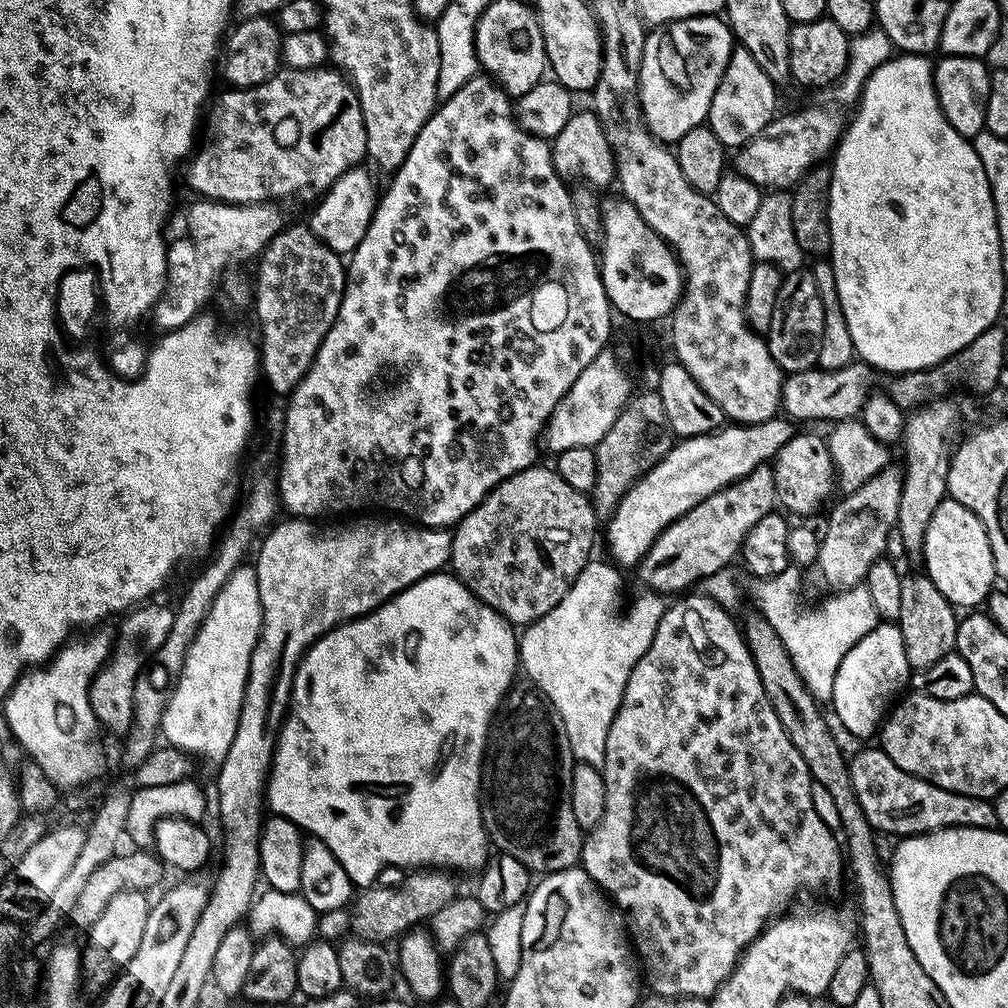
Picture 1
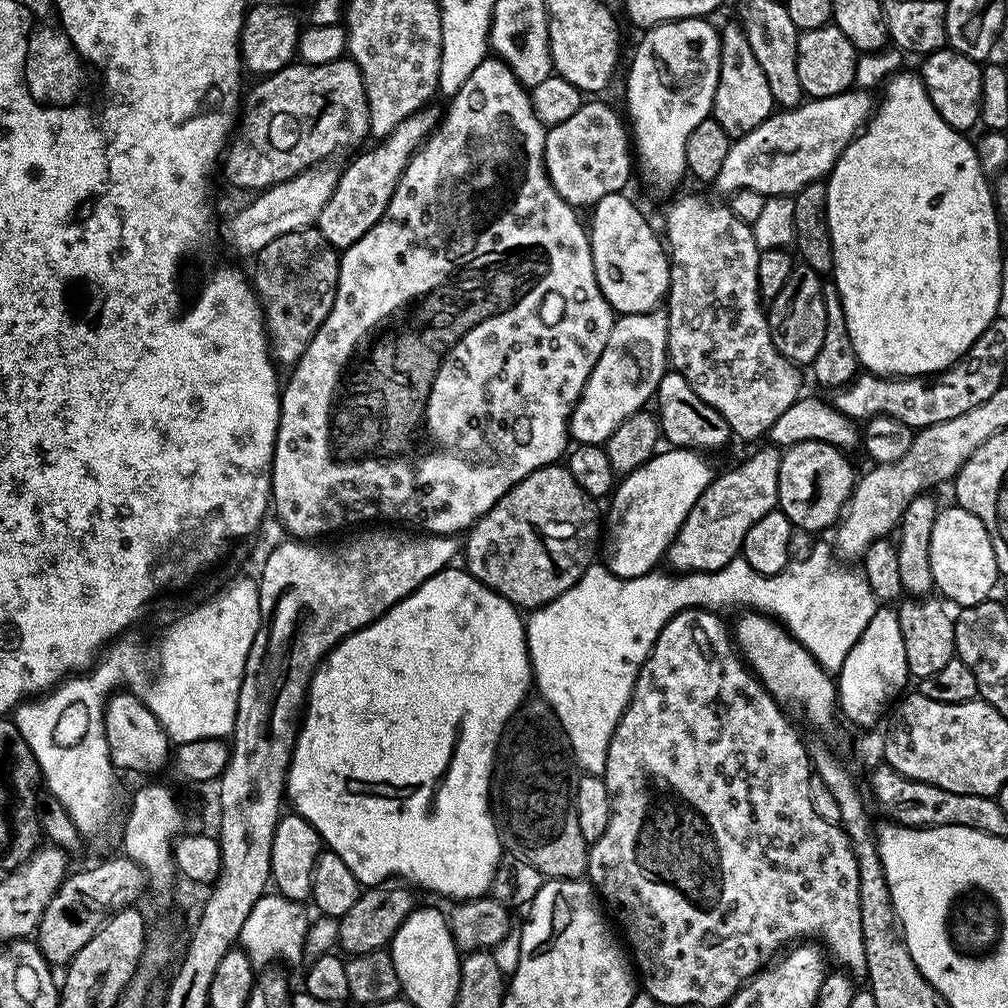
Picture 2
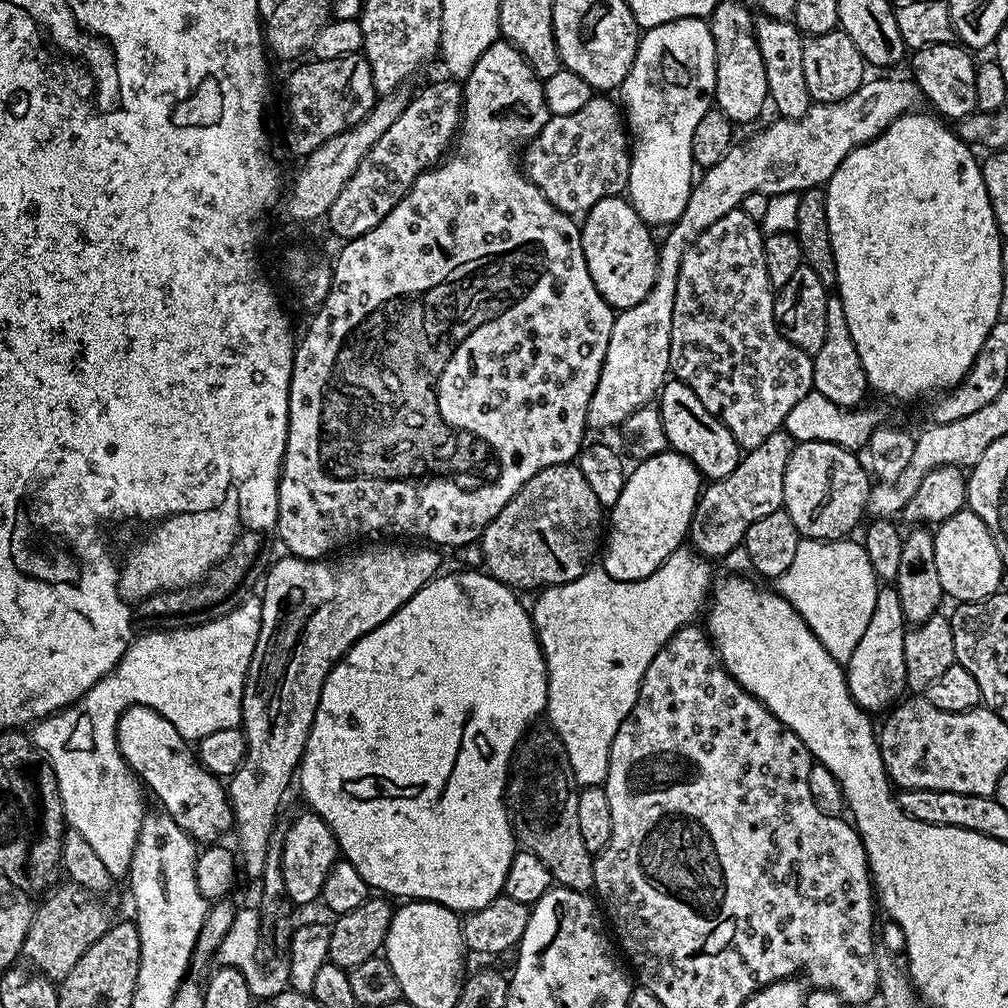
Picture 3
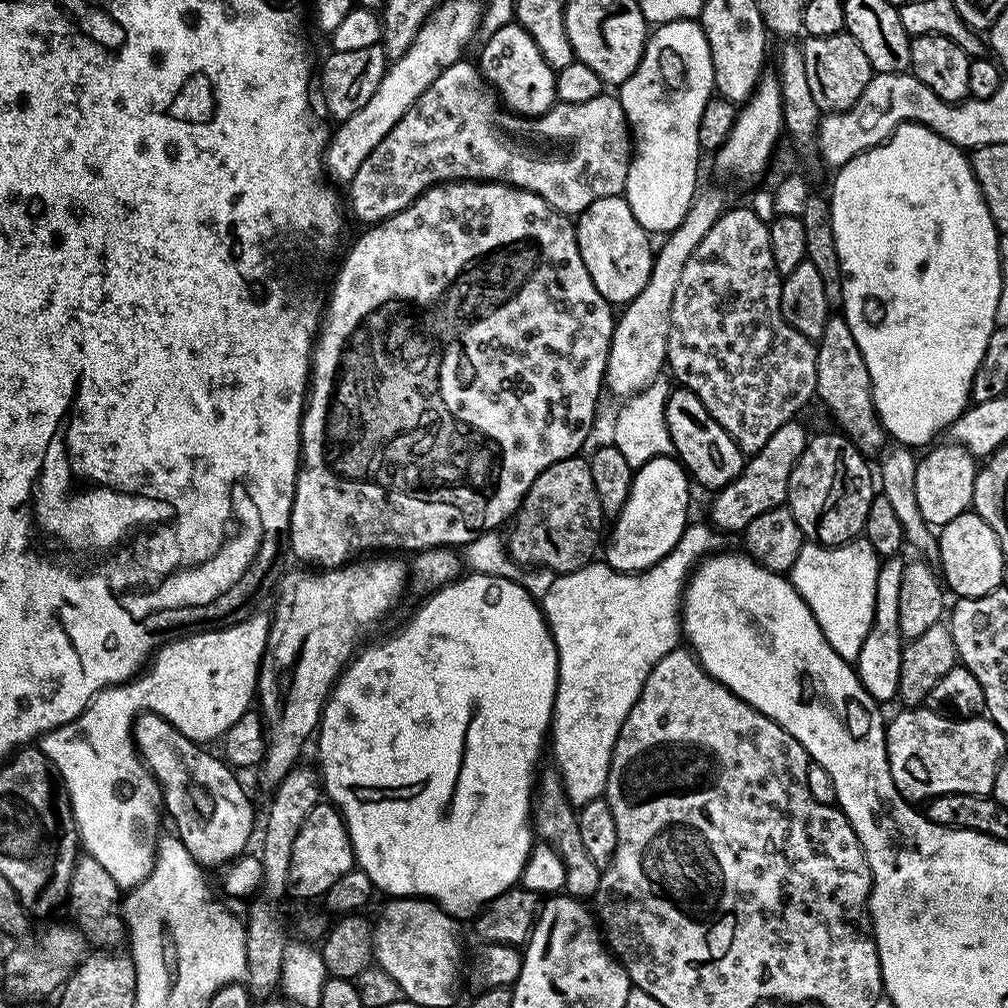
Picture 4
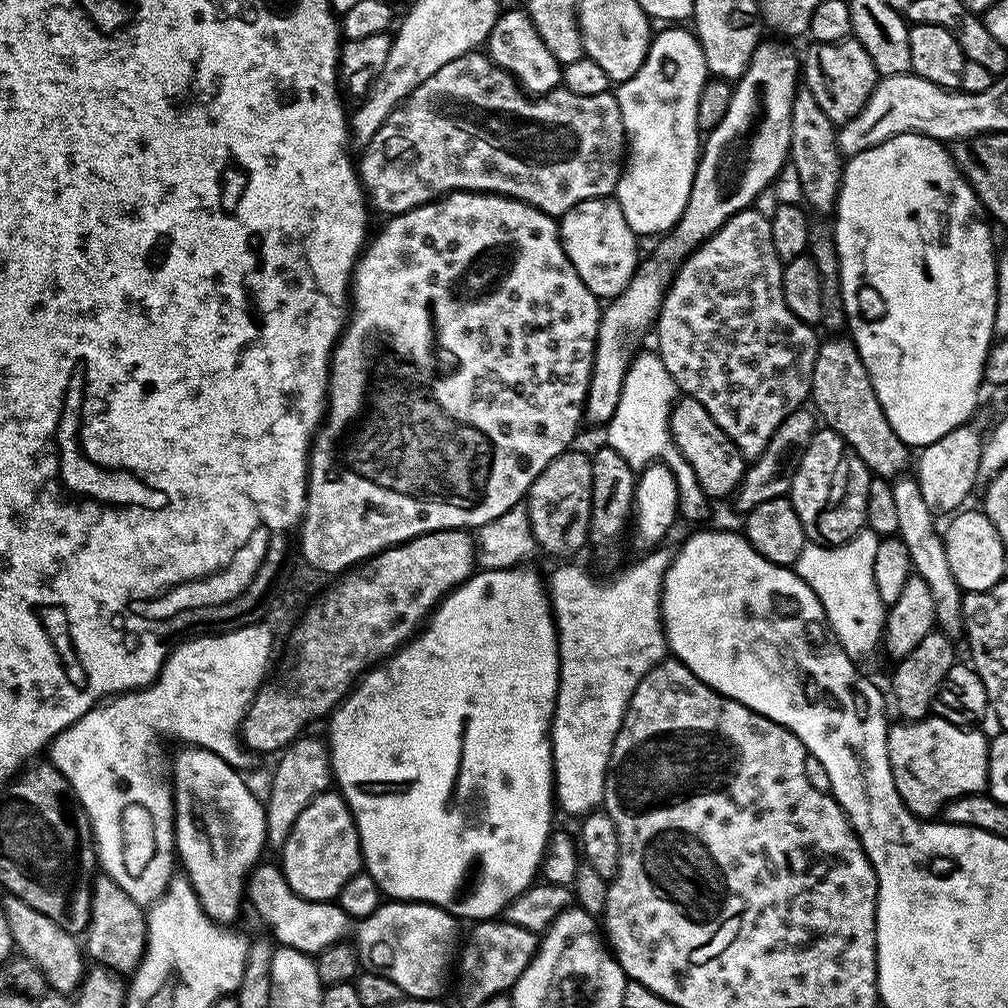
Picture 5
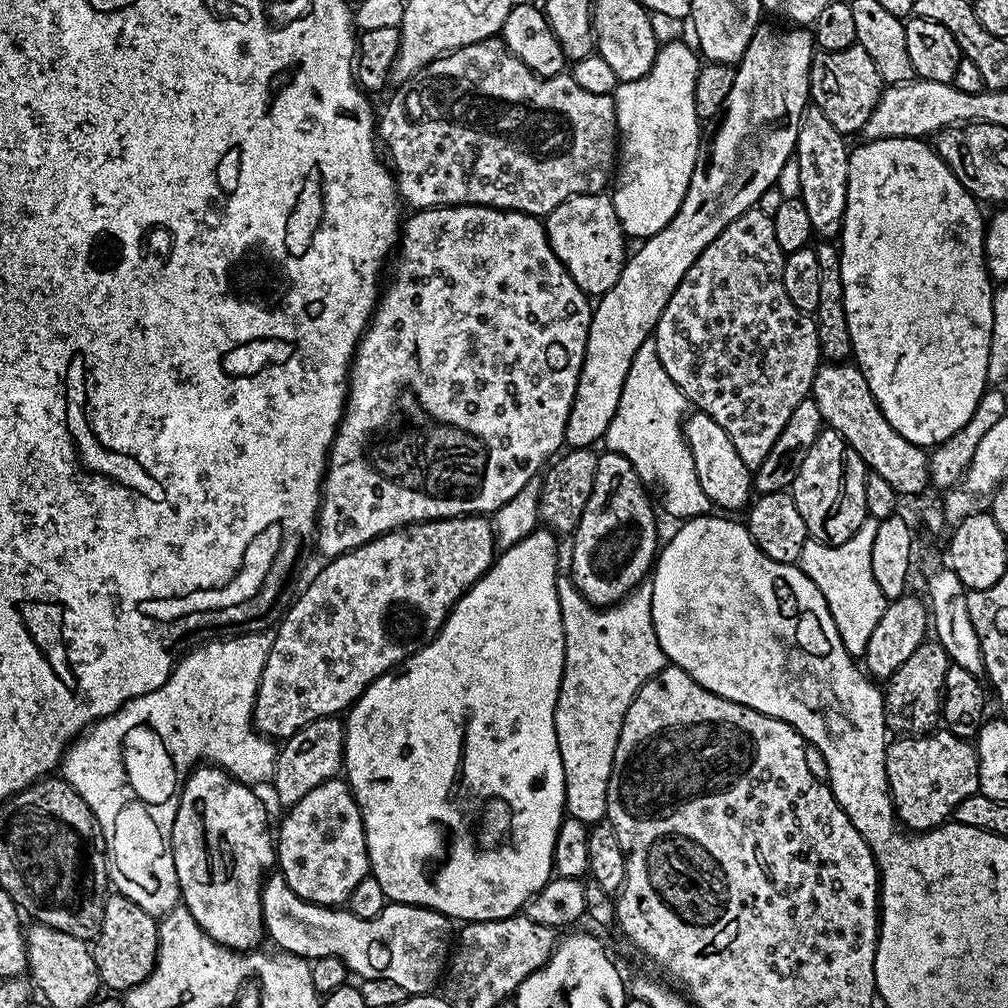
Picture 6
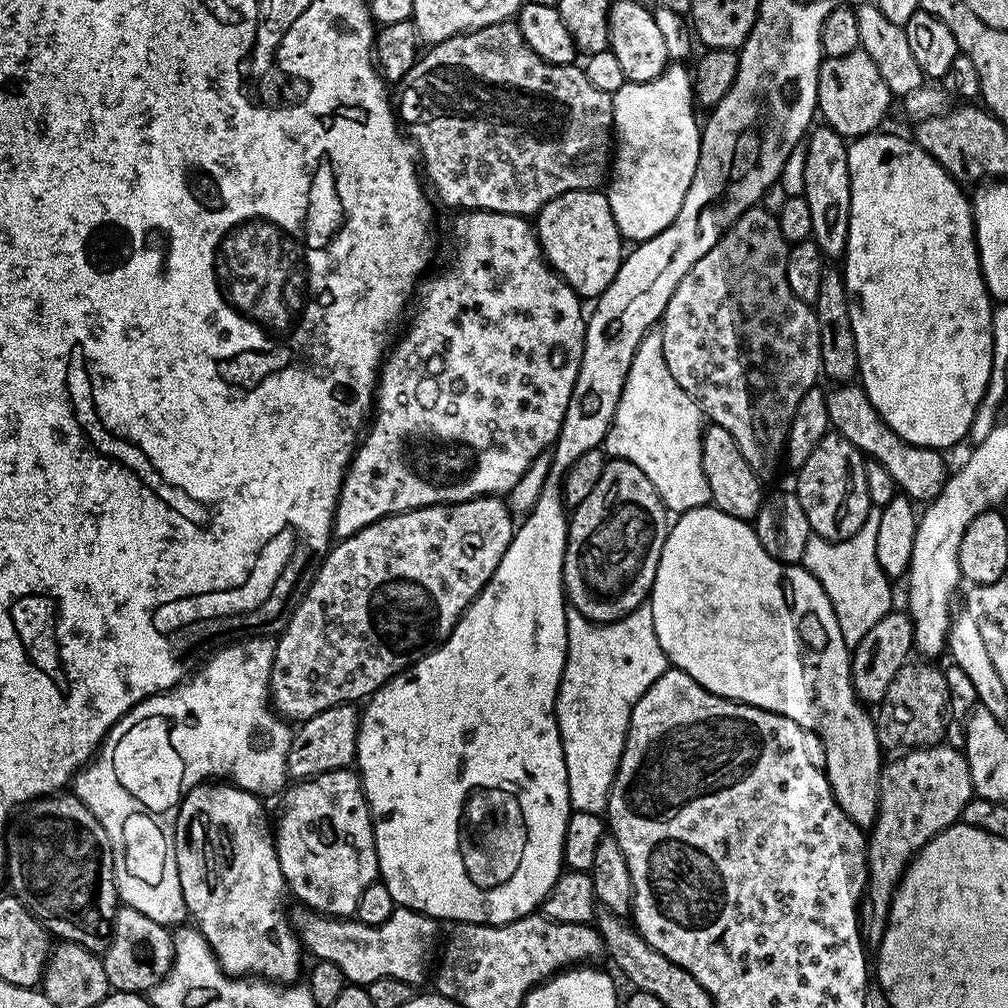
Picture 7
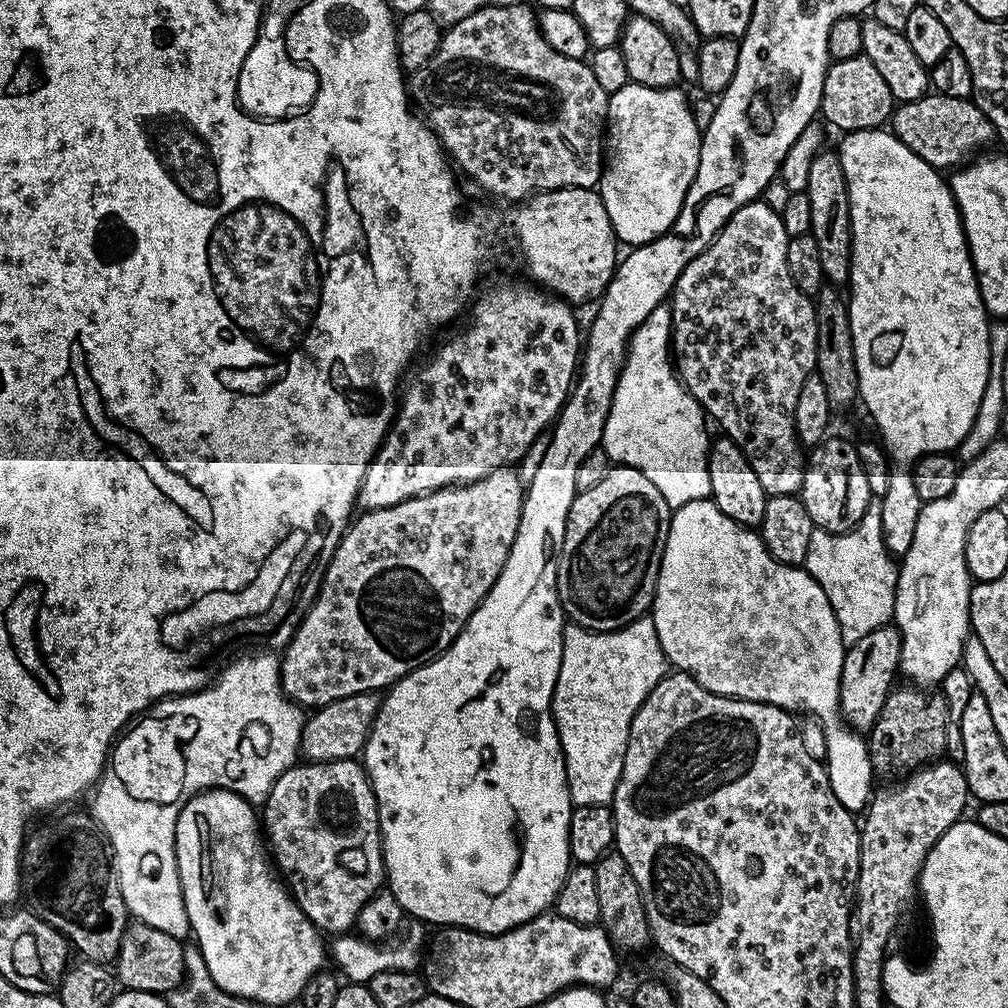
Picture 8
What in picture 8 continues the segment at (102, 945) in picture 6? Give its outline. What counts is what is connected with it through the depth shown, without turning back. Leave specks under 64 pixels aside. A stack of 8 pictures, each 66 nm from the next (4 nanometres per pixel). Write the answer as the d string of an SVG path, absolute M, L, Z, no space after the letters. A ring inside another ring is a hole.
M139 922L129 923L114 961L114 975L129 992L170 994L186 979L184 950L185 945L181 941L170 934L162 934L162 930L154 930L154 926Z

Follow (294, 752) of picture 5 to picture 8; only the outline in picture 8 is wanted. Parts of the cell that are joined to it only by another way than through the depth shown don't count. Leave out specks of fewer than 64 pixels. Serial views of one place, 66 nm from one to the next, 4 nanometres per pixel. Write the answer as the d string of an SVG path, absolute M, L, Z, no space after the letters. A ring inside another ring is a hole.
M376 692L350 694L350 698L338 698L326 706L315 709L305 719L299 755L305 761L321 764L331 760L350 760L364 751L368 733L380 709L381 697Z

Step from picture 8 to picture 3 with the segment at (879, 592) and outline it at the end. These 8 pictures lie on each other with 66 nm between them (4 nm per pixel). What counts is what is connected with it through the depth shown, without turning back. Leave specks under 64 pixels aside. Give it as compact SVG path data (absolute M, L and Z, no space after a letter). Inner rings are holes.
M852 538L801 539L794 553L794 562L790 562L790 570L786 570L786 574L782 574L774 584L775 591L785 596L794 610L798 610L818 642L822 642L828 653L841 662L852 657L858 638L866 634L878 591L878 581L864 545L854 541Z

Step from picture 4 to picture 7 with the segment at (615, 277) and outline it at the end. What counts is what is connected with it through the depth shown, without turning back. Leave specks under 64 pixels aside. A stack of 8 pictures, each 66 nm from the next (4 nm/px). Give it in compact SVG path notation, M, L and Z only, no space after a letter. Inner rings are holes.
M603 191L567 192L546 202L534 217L534 227L548 265L575 290L577 296L601 296L606 286L614 282L614 274L618 274L626 248L623 248L625 245L614 222L610 202Z

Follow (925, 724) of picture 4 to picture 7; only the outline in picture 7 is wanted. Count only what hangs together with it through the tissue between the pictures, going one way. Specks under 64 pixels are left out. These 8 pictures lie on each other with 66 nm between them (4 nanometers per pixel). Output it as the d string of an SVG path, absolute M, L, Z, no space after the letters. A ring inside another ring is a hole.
M941 742L934 744L930 748L913 748L905 750L895 758L883 765L880 769L880 801L876 803L876 820L870 826L870 831L867 833L866 839L868 842L868 886L864 893L863 901L860 905L860 930L869 945L879 945L880 941L884 938L884 929L888 926L888 912L892 908L892 895L896 892L896 887L900 885L900 880L904 876L904 871L907 870L908 864L915 857L916 853L921 848L926 847L931 840L940 832L945 832L951 828L953 824L957 823L963 817L964 807L974 799L972 791L972 779L970 778L970 766L968 760L965 758L963 751L959 747L951 748L948 742Z

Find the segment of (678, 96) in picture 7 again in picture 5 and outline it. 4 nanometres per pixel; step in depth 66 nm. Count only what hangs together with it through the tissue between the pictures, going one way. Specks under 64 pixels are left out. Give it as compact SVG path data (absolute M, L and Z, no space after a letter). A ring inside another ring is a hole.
M671 26L664 32L653 35L642 66L631 78L615 89L614 95L622 110L624 135L626 137L626 159L616 184L614 198L622 206L622 214L637 237L652 236L655 232L667 233L675 228L680 216L688 209L692 183L700 152L702 156L702 133L698 126L698 102L708 83L710 73L706 58L700 49L700 41L684 26Z

